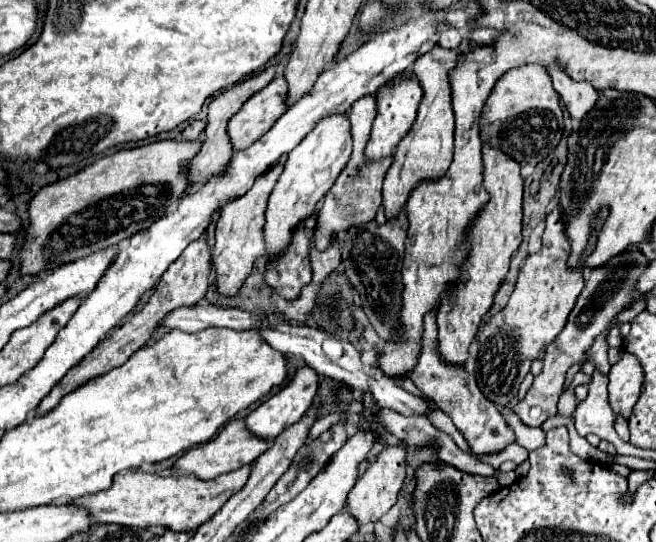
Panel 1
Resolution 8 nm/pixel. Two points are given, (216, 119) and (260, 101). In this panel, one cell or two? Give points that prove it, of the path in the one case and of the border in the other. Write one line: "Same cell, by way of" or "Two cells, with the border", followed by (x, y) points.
Two cells, with the border (234, 153), (229, 135), (227, 134), (229, 120), (241, 109), (243, 104), (246, 104), (246, 101), (255, 92), (265, 88), (278, 73)

